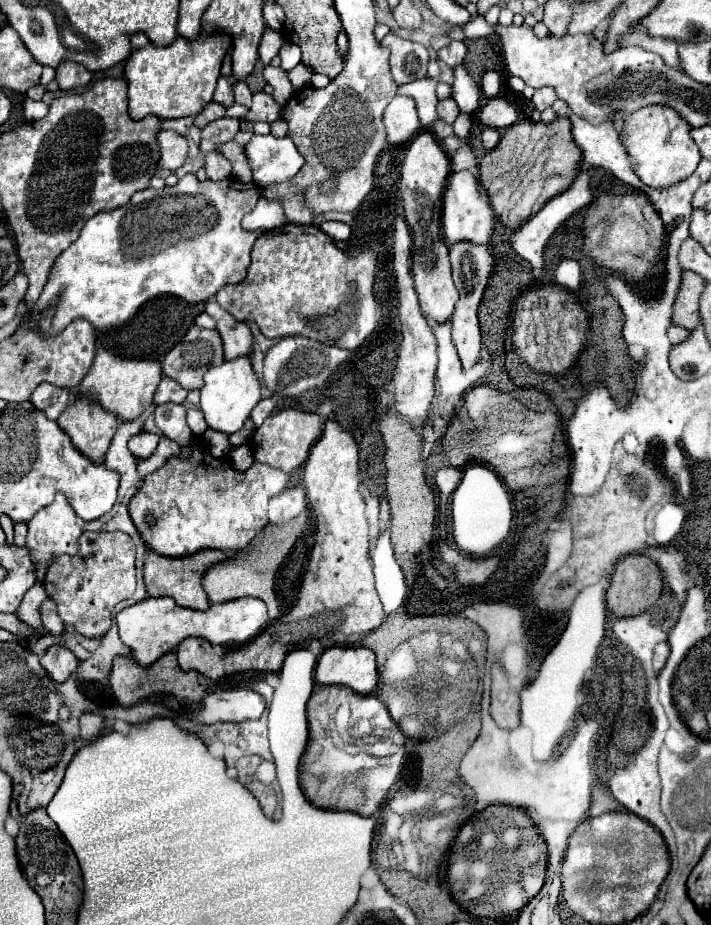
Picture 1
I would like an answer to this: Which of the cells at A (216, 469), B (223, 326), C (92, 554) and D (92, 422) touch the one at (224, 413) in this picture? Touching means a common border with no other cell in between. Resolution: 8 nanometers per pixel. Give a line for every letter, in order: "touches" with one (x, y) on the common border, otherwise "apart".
A: apart
B: touches (239, 356)
C: apart
D: apart

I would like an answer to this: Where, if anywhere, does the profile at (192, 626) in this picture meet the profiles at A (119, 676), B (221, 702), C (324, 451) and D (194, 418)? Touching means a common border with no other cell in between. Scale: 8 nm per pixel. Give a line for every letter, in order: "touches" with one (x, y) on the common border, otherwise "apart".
A: touches (152, 663)
B: apart
C: touches (221, 645)
D: apart

